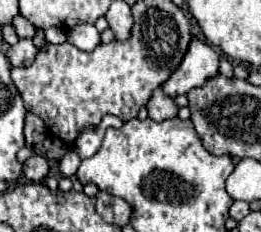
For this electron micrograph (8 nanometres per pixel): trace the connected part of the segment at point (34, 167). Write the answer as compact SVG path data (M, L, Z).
M31 155L31 157L23 163L23 175L25 175L27 181L39 183L39 181L43 181L43 179L47 177L47 173L49 173L49 163L47 163L47 159L41 157L41 155Z

